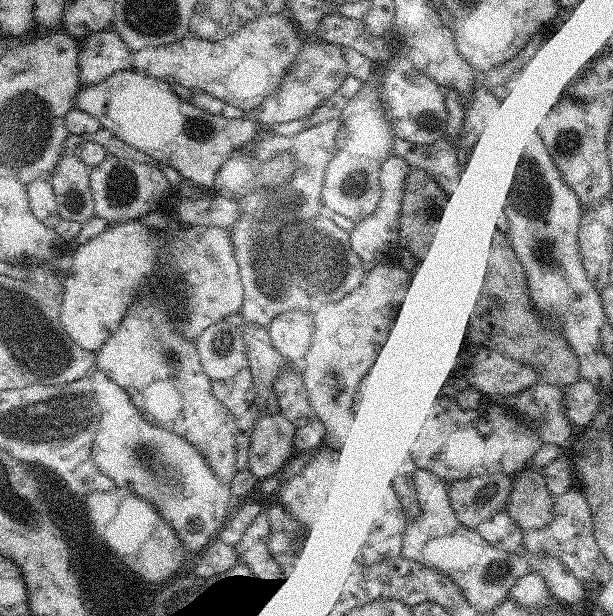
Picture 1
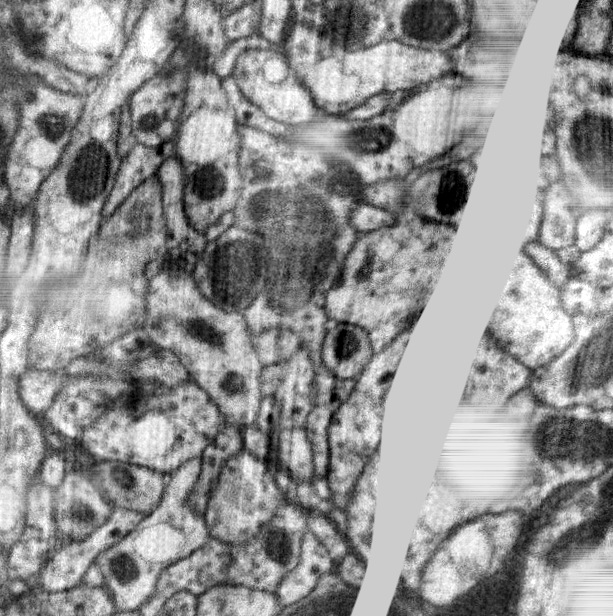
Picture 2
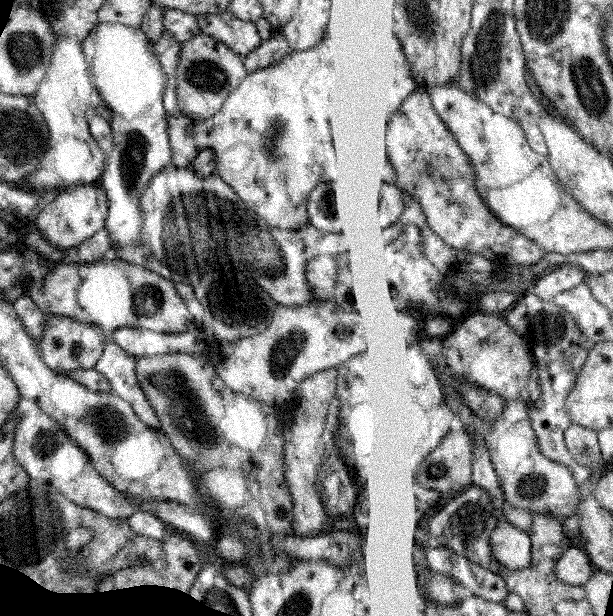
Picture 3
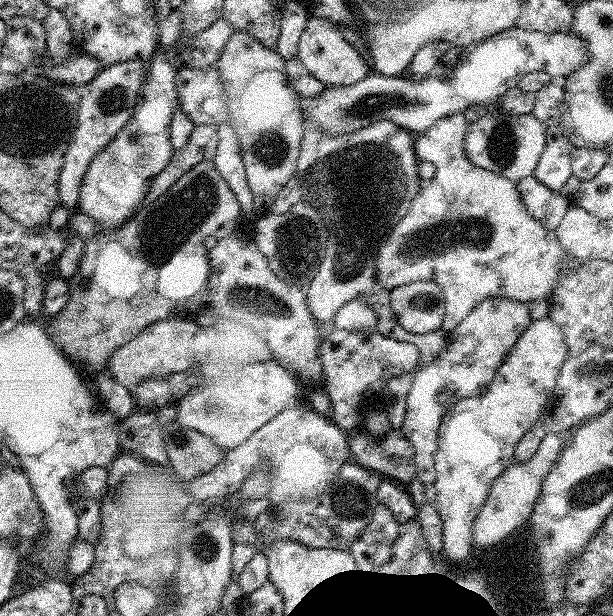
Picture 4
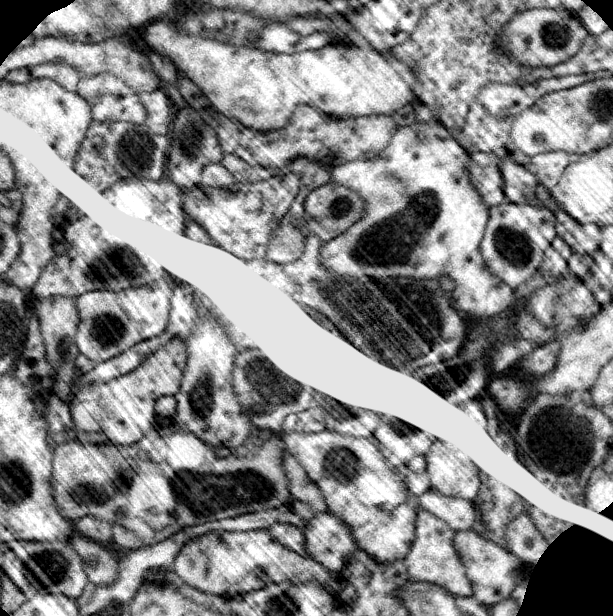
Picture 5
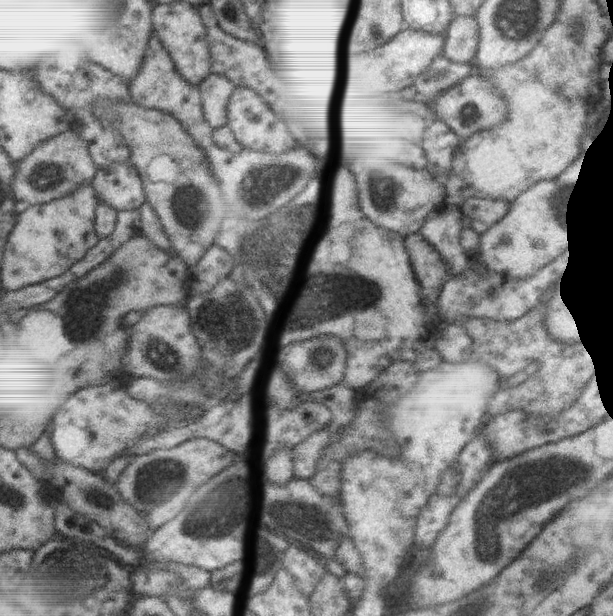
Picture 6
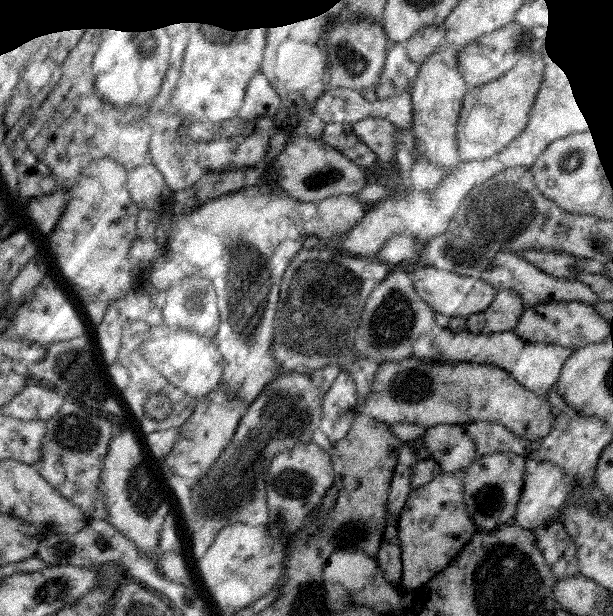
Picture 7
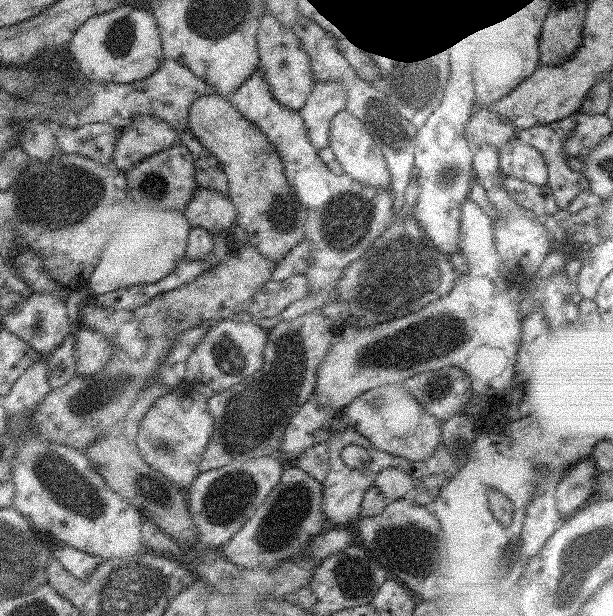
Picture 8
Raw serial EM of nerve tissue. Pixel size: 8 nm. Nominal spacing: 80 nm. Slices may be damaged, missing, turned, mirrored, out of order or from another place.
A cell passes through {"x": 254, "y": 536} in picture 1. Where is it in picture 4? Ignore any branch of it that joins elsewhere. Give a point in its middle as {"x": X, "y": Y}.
{"x": 374, "y": 548}

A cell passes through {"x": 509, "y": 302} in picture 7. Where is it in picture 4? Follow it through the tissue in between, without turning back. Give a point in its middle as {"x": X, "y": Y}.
{"x": 295, "y": 18}

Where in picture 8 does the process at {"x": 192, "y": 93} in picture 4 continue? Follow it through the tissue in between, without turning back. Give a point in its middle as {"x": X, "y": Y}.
{"x": 211, "y": 210}

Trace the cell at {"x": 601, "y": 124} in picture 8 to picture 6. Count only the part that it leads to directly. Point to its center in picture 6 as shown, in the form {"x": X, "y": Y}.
{"x": 443, "y": 75}

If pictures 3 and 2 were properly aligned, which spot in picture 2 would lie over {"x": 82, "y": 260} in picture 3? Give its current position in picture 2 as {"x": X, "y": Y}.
{"x": 234, "y": 104}

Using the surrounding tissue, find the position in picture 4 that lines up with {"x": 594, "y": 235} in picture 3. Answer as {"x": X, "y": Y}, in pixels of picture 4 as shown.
{"x": 453, "y": 519}

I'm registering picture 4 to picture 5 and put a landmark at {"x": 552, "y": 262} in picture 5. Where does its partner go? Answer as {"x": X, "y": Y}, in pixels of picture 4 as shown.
{"x": 514, "y": 101}

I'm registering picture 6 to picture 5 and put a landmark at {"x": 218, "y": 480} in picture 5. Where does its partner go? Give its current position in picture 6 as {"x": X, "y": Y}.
{"x": 110, "y": 302}

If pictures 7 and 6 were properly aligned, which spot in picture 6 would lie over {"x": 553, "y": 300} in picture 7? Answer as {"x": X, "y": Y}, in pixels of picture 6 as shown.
{"x": 209, "y": 41}

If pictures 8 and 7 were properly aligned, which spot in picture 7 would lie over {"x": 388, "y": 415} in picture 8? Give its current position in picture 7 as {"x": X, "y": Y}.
{"x": 188, "y": 354}

